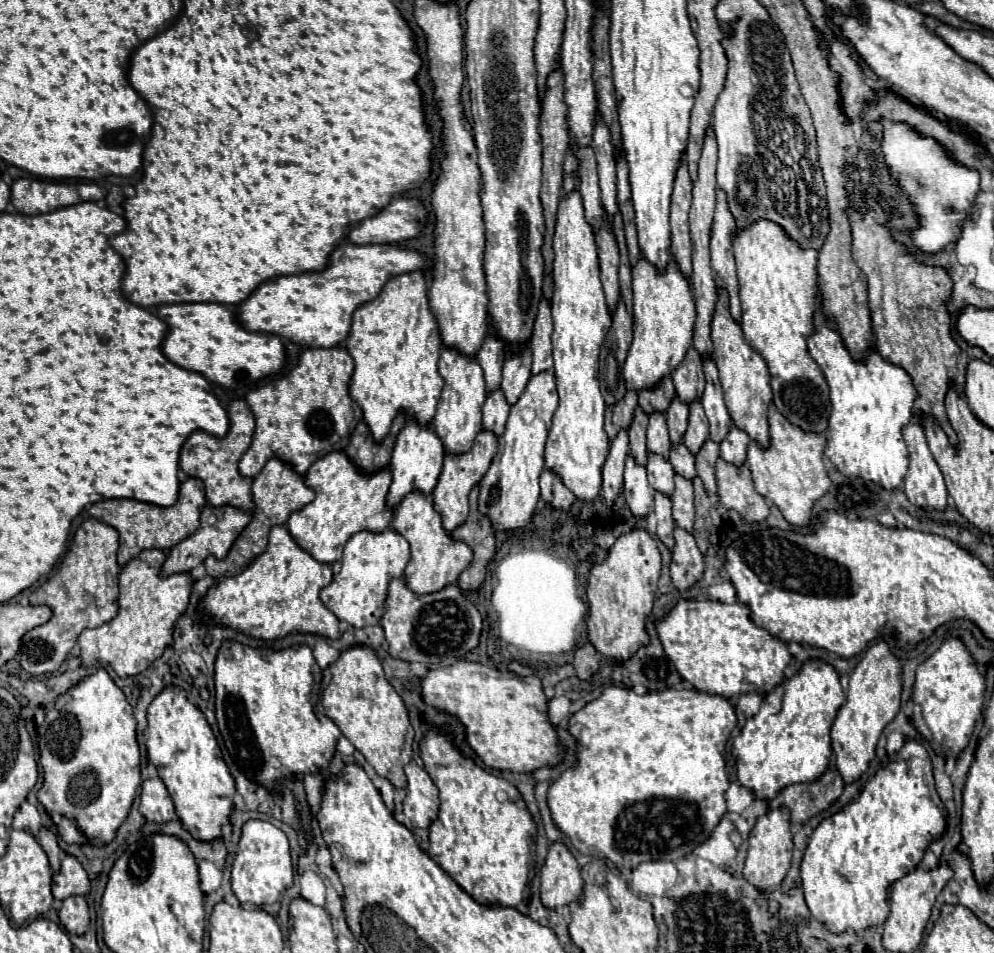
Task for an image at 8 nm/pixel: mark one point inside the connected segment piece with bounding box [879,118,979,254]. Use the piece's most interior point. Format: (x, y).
(942, 191)

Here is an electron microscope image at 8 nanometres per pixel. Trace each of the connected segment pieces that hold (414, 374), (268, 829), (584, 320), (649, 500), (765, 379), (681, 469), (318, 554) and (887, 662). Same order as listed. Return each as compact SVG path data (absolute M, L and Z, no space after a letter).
M423 272L391 278L375 300L357 308L345 350L355 362L349 396L361 408L373 440L383 440L389 434L391 422L401 410L419 426L427 426L433 420L443 388L437 372L441 336L429 310L427 276Z
M263 820L245 822L231 870L233 894L239 898L243 906L247 904L265 906L265 904L275 904L291 884L293 884L293 864L291 864L291 850L287 836L269 822Z
M577 190L559 202L553 250L553 372L559 408L553 416L553 426L545 446L545 468L561 476L561 482L577 500L593 502L601 492L601 468L609 454L609 442L603 428L605 402L599 390L599 352L605 334L611 328L611 316L605 304L603 284L599 280L595 236L585 220L583 202Z
M633 456L627 458L624 470L623 498L631 512L639 518L647 518L653 510L653 490L649 488L645 468L639 466Z
M719 290L719 300L715 306L713 322L711 322L711 340L713 340L713 360L719 368L719 380L725 392L725 404L733 426L747 432L751 440L755 440L761 448L769 446L769 422L767 410L771 404L771 386L769 386L769 370L765 360L745 342L741 326L729 314L729 298L725 290Z
M677 444L671 448L669 462L673 464L675 474L685 476L687 480L693 480L697 476L695 472L695 456L685 448L685 444Z
M331 452L319 458L307 472L305 484L315 492L315 500L305 508L291 514L287 522L287 530L307 554L311 554L317 562L335 564L341 560L341 552L345 542L361 532L383 532L389 528L393 512L387 508L387 492L391 486L391 472L379 470L375 474L361 474L353 462L343 452Z
M879 640L871 648L867 648L865 656L849 676L845 704L839 708L831 724L831 750L835 754L835 768L845 780L845 784L853 784L867 770L869 760L873 760L875 756L875 746L883 728L899 712L899 698L899 660L889 652L889 646L883 640Z

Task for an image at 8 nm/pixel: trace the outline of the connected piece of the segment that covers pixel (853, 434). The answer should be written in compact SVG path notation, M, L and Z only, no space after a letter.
M821 312L815 314L815 332L807 340L809 354L821 368L831 390L829 442L825 456L837 472L871 480L885 490L897 490L907 474L903 428L913 416L915 388L911 376L883 360L873 348L865 360L853 360L835 328Z

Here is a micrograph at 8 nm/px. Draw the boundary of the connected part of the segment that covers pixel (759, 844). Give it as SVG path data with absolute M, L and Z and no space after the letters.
M777 808L769 810L765 816L761 816L749 836L749 852L743 868L743 878L753 884L761 892L773 892L781 886L781 880L789 872L791 866L791 850L793 850L793 840L791 840L791 822L789 822L789 810L787 808Z

